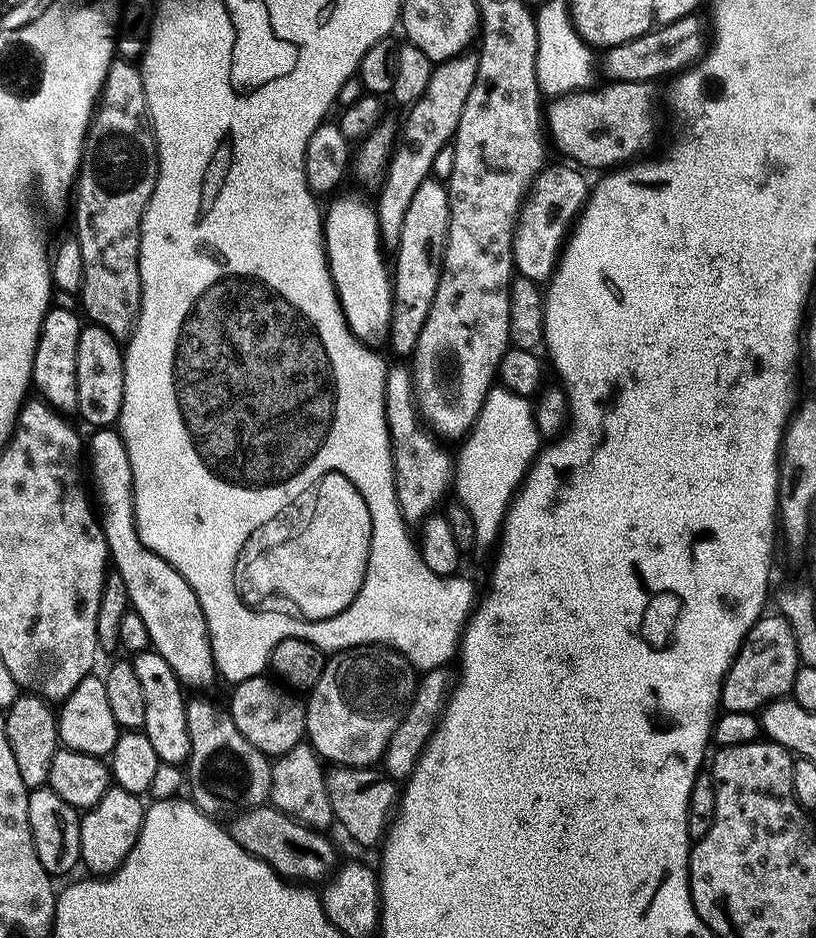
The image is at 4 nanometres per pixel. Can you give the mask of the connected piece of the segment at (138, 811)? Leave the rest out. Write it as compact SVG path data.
M113 790L106 794L106 798L94 808L83 813L82 826L82 854L83 867L89 868L91 875L96 878L115 876L116 871L130 858L130 854L138 846L140 835L144 829L143 804L132 790Z

